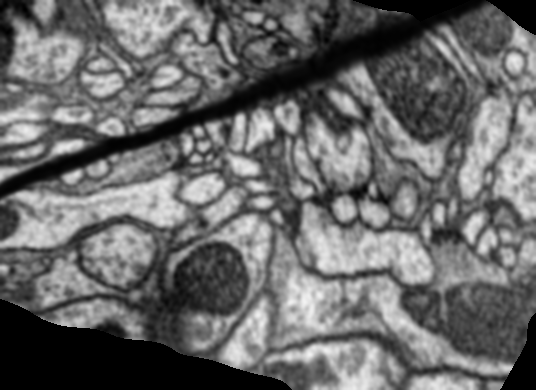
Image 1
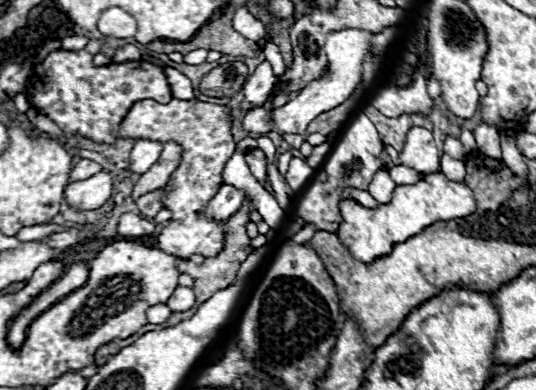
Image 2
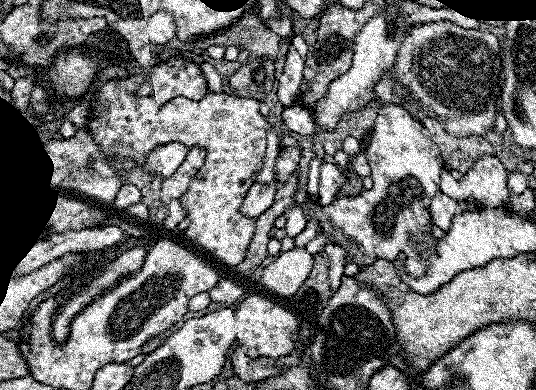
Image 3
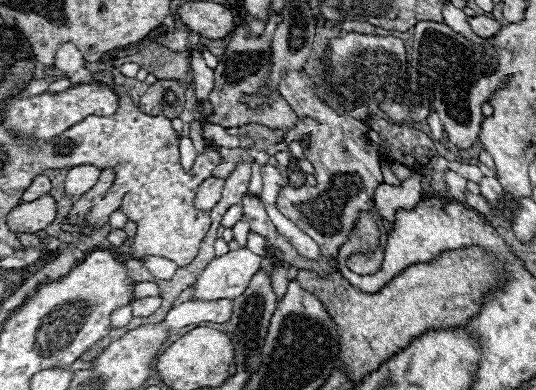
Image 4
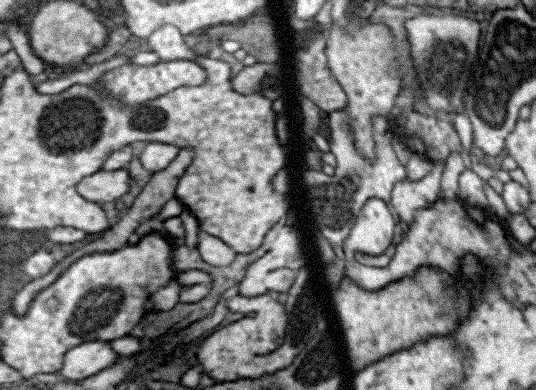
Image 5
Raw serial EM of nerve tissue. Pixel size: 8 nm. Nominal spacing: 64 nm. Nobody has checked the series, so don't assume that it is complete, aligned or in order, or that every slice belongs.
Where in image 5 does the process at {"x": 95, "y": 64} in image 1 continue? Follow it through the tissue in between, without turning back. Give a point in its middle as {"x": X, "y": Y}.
{"x": 119, "y": 160}

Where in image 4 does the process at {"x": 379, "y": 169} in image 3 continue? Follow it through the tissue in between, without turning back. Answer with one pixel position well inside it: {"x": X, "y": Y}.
{"x": 347, "y": 166}

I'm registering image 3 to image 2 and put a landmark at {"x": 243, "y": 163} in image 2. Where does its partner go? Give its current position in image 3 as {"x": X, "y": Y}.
{"x": 272, "y": 165}

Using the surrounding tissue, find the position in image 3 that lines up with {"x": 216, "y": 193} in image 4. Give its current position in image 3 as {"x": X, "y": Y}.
{"x": 272, "y": 194}

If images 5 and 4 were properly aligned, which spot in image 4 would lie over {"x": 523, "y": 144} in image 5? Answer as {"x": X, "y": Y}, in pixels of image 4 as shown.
{"x": 493, "y": 143}

